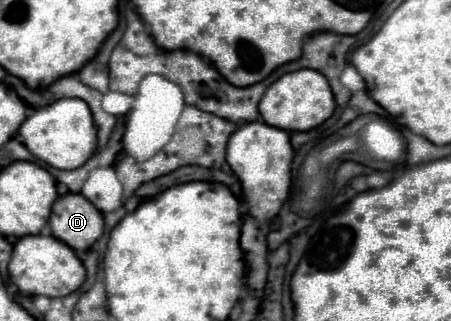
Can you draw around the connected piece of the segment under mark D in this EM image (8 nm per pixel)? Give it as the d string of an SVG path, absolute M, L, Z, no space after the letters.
M66 194L52 206L50 230L56 240L84 252L102 236L104 218L82 194Z

